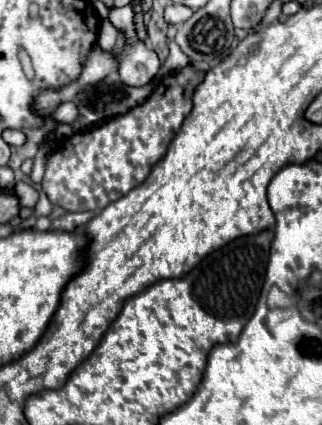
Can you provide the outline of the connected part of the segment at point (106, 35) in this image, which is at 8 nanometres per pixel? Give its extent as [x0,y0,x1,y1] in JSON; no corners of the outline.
[97,19,119,51]

